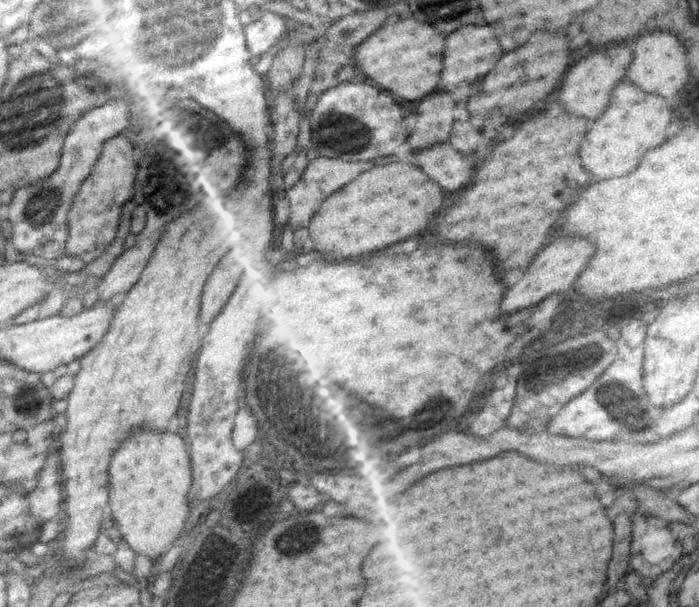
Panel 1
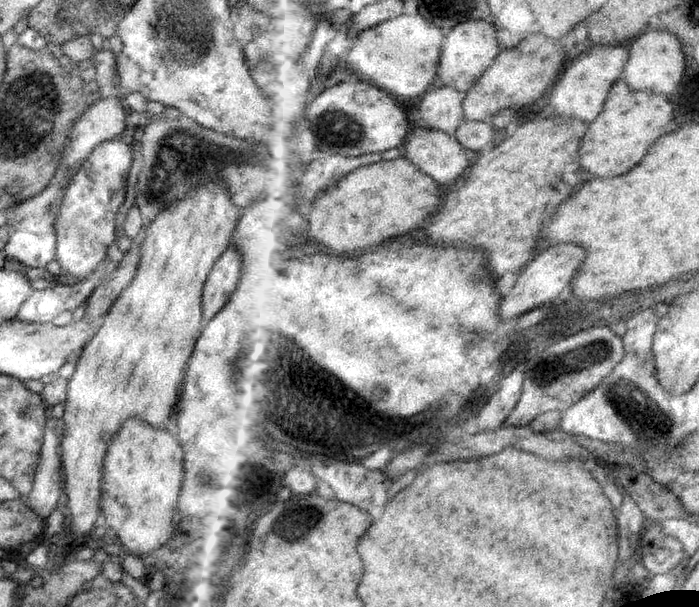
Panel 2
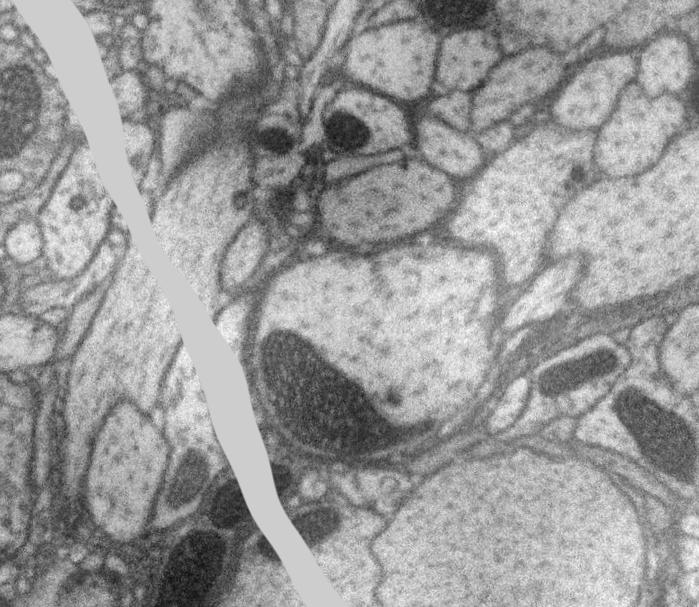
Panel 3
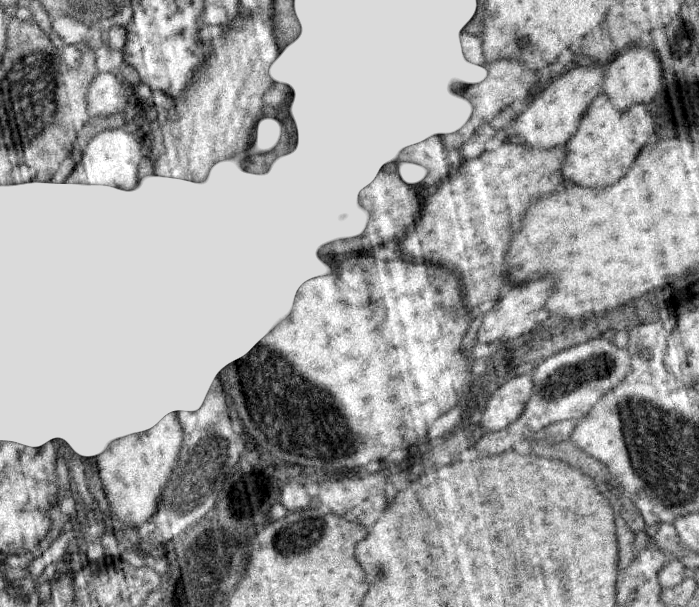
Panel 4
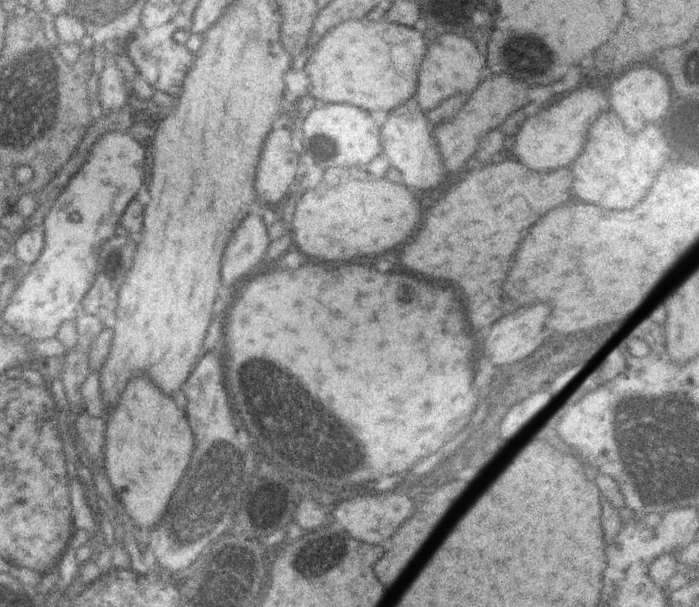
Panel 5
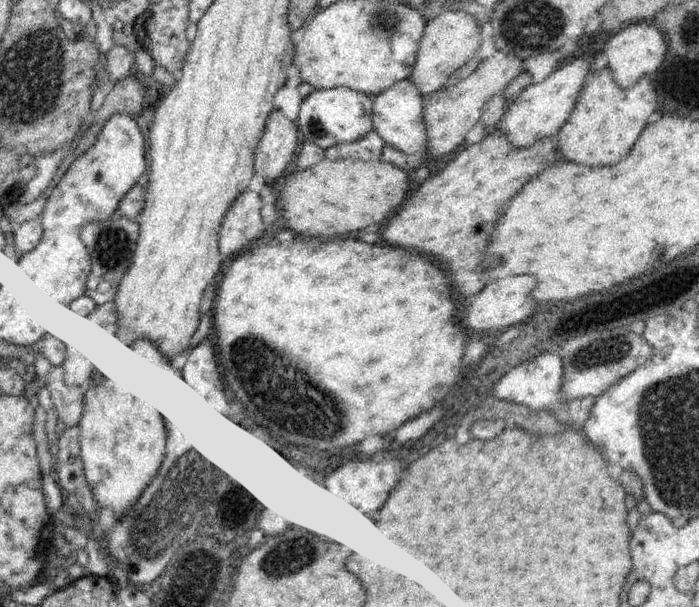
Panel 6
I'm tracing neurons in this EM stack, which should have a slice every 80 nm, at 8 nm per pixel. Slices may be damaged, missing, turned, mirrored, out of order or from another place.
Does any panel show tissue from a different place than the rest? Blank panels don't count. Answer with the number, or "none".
none

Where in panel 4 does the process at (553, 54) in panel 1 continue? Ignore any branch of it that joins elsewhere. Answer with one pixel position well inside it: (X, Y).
(498, 85)

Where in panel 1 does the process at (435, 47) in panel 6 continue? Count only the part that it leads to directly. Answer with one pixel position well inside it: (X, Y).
(471, 52)

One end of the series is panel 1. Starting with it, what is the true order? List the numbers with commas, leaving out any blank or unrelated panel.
1, 2, 3, 4, 5, 6

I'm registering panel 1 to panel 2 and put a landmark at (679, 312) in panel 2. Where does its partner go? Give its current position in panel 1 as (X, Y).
(674, 316)

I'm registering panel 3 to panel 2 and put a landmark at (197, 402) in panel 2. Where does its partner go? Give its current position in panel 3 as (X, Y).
(181, 399)

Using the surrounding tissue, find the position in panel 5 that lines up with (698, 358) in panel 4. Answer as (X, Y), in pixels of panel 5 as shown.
(691, 351)

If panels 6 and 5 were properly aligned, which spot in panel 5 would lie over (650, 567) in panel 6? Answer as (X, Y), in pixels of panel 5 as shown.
(628, 563)

